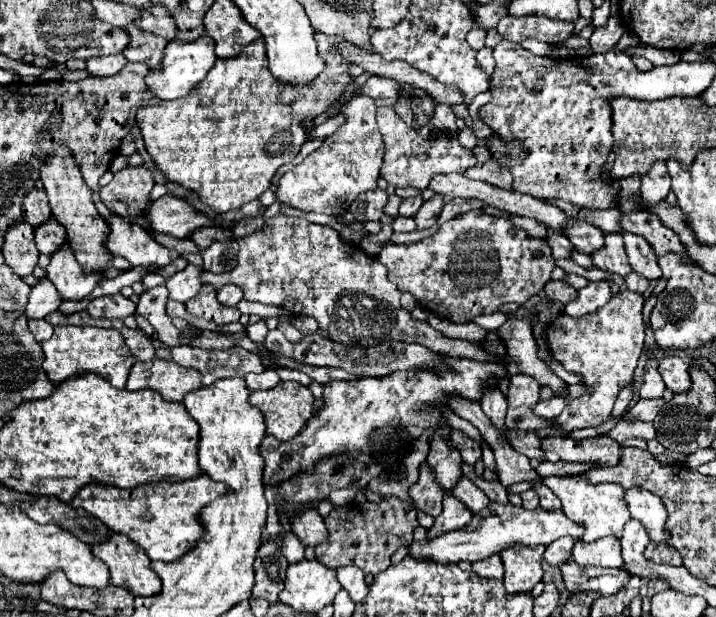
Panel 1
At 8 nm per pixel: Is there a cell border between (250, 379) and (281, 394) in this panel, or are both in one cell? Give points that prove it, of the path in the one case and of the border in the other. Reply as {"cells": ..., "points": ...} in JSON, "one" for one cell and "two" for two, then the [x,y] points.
{"cells":"two","points":[[250,393],[259,390],[270,390],[271,388],[277,386],[277,384],[279,384],[280,381]]}

